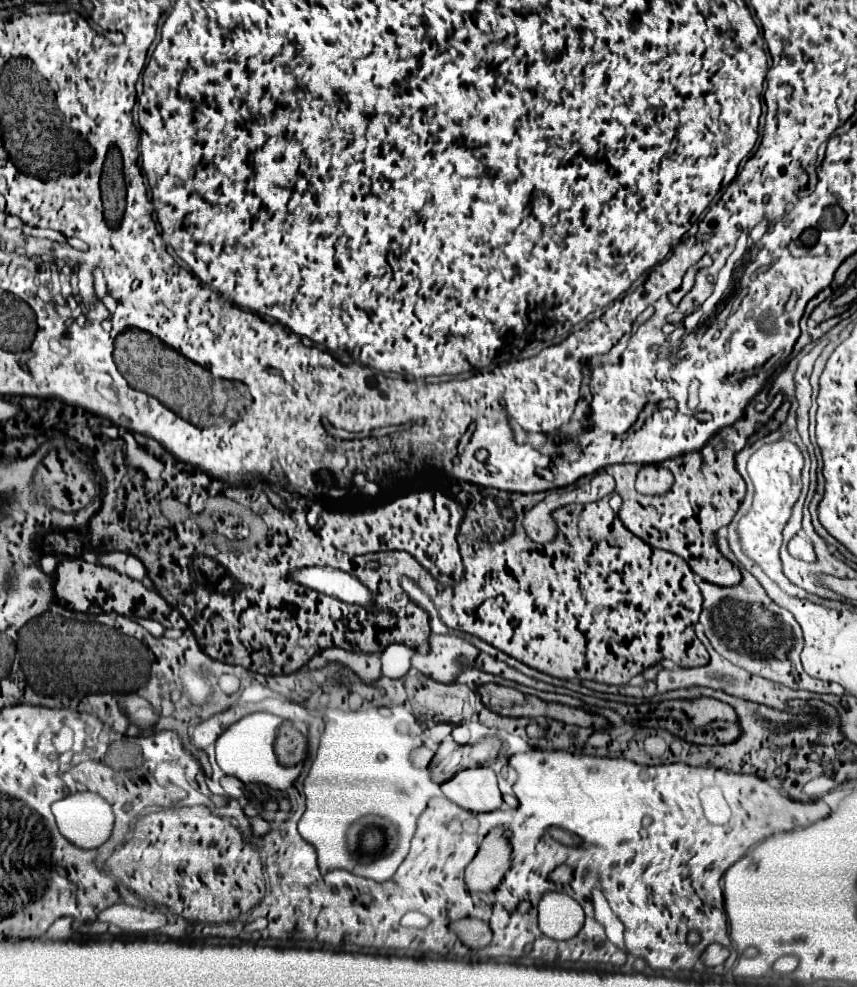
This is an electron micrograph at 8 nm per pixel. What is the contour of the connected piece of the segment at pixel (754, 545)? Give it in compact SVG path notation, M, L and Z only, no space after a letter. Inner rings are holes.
M777 440L771 444L761 446L749 460L747 464L749 476L755 484L755 500L753 500L753 508L747 516L741 518L739 522L739 538L743 544L743 550L747 552L747 556L751 556L763 570L765 574L775 580L785 592L789 592L791 596L799 596L799 598L807 598L815 604L823 604L823 606L837 606L841 608L841 602L833 602L833 600L825 600L819 598L815 594L809 594L801 588L797 588L795 584L791 584L783 570L781 570L781 558L779 558L779 548L783 544L783 528L791 518L791 510L793 504L799 498L801 492L801 470L803 470L803 454L797 448L797 444L793 444L791 440Z

